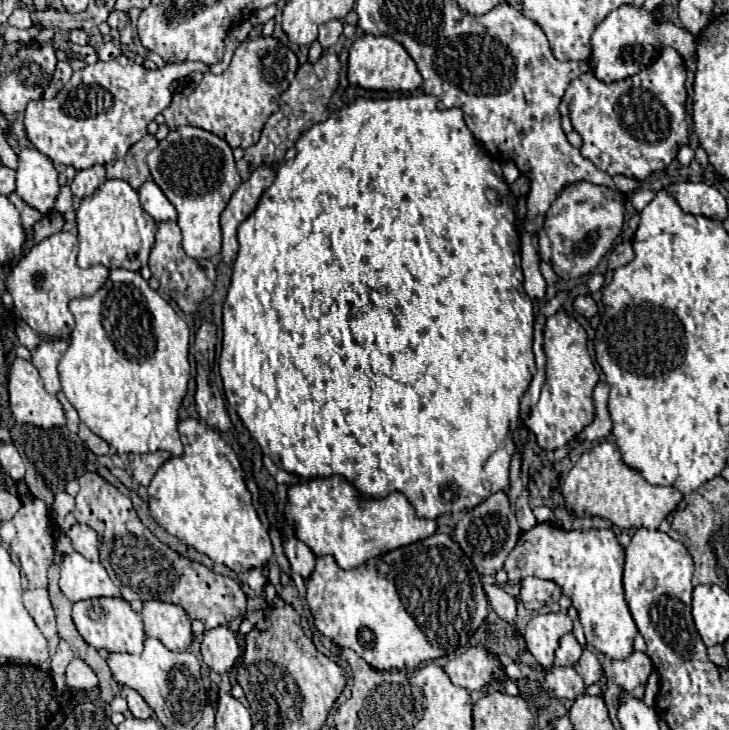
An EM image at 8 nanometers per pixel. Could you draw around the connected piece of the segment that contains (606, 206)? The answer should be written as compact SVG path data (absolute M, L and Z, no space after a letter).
M575 182L565 186L551 204L545 224L539 232L543 260L563 280L579 278L597 268L601 258L611 248L623 226L623 194L591 182Z

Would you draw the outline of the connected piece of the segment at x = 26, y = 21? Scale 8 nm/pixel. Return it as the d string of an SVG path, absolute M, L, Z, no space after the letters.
M15 10L11 16L9 16L9 26L15 26L15 28L21 28L21 30L27 30L33 26L29 14L25 10Z

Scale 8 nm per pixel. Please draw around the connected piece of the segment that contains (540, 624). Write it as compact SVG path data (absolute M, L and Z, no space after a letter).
M563 612L539 614L529 620L523 638L531 654L537 658L537 662L547 668L553 664L561 636L569 634L571 630L573 630L573 622L567 614Z

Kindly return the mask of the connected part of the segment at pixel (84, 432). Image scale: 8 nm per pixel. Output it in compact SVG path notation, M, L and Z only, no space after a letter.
M79 424L79 438L87 444L87 448L93 452L93 454L97 454L97 456L101 456L101 454L107 454L107 450L109 450L109 444L105 442L105 440L101 440L97 434L93 434L85 424Z

